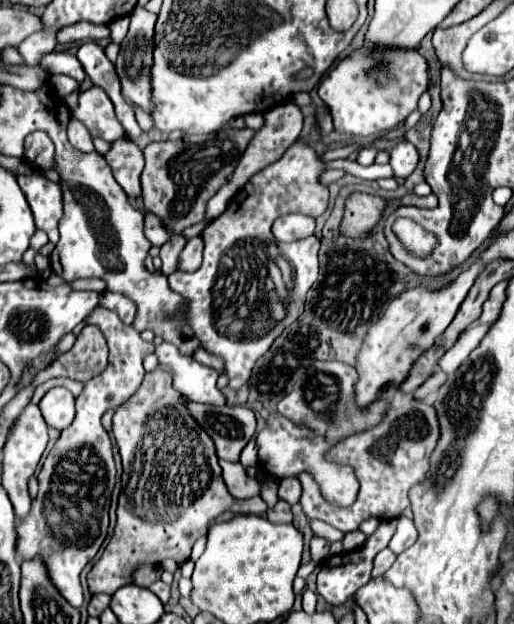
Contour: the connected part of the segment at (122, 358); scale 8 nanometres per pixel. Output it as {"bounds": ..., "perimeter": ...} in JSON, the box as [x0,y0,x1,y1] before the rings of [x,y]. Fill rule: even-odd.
{"bounds":[17,306,155,608],"perimeter":[[[97,306],[87,318],[87,324],[101,328],[109,344],[109,366],[103,374],[85,384],[83,394],[77,398],[77,416],[69,428],[65,428],[49,452],[43,468],[67,476],[37,476],[39,494],[31,504],[29,516],[19,520],[17,530],[17,556],[19,560],[31,560],[35,556],[45,560],[49,568],[49,580],[65,596],[69,604],[79,608],[83,604],[83,590],[79,584],[79,574],[83,566],[93,560],[99,546],[107,536],[109,526],[109,502],[115,486],[115,462],[111,452],[111,438],[101,426],[101,416],[113,408],[117,410],[123,402],[137,392],[145,376],[143,358],[153,354],[155,344],[145,342],[133,326],[127,326],[119,316],[107,308]],[[87,454],[87,460],[85,456]],[[75,458],[75,460],[73,460]]]}

